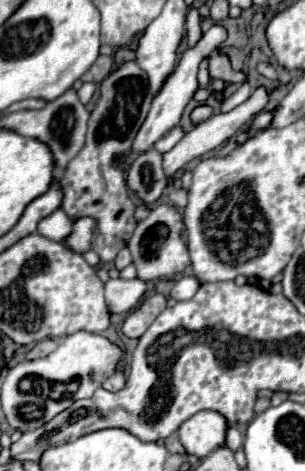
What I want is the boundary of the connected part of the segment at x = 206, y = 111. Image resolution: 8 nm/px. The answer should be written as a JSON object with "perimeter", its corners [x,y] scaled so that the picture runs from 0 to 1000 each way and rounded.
{"perimeter":[[[652,221],[652,225],[639,225],[633,238],[626,238],[626,259],[633,259],[633,263],[652,263],[652,259],[685,255],[692,246],[698,246],[698,225],[685,225],[685,221]]]}

